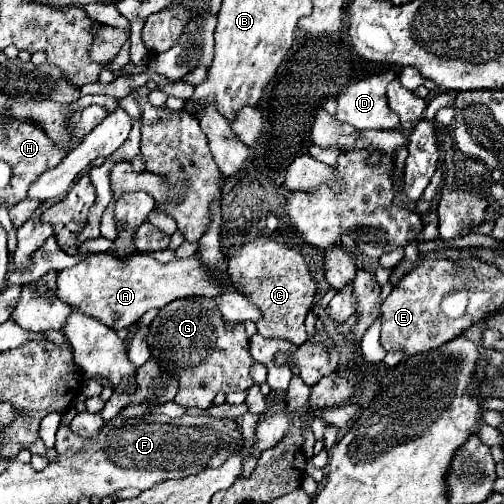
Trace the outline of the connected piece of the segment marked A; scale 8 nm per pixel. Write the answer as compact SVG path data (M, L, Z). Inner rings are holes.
M91 252L73 268L57 272L55 294L69 306L79 308L83 314L103 322L113 330L119 330L135 324L151 308L163 308L165 304L187 296L211 298L219 294L221 288L223 286L219 282L203 278L203 262L199 262L195 256L161 264L149 254L133 254L133 258L123 260L107 252Z

